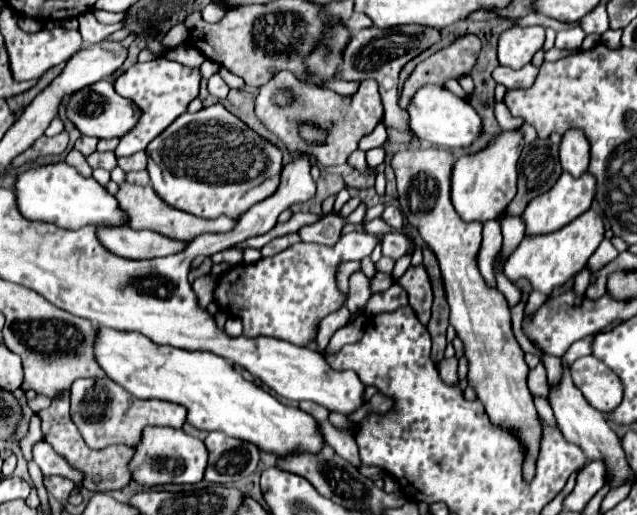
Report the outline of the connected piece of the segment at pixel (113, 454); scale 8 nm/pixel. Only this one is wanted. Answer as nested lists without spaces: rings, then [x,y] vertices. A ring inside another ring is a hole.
[[[69,390],[61,392],[59,398],[53,400],[47,410],[41,410],[39,418],[41,418],[41,424],[43,424],[43,438],[53,446],[53,450],[57,454],[61,454],[67,462],[71,462],[71,466],[75,466],[77,470],[81,470],[85,474],[83,486],[87,490],[109,492],[109,490],[125,488],[131,482],[129,462],[133,458],[133,448],[129,448],[129,446],[109,446],[109,448],[103,448],[101,452],[93,452],[91,448],[87,448],[87,444],[83,442],[79,430],[75,428],[75,424],[71,422],[71,416],[69,416]]]

